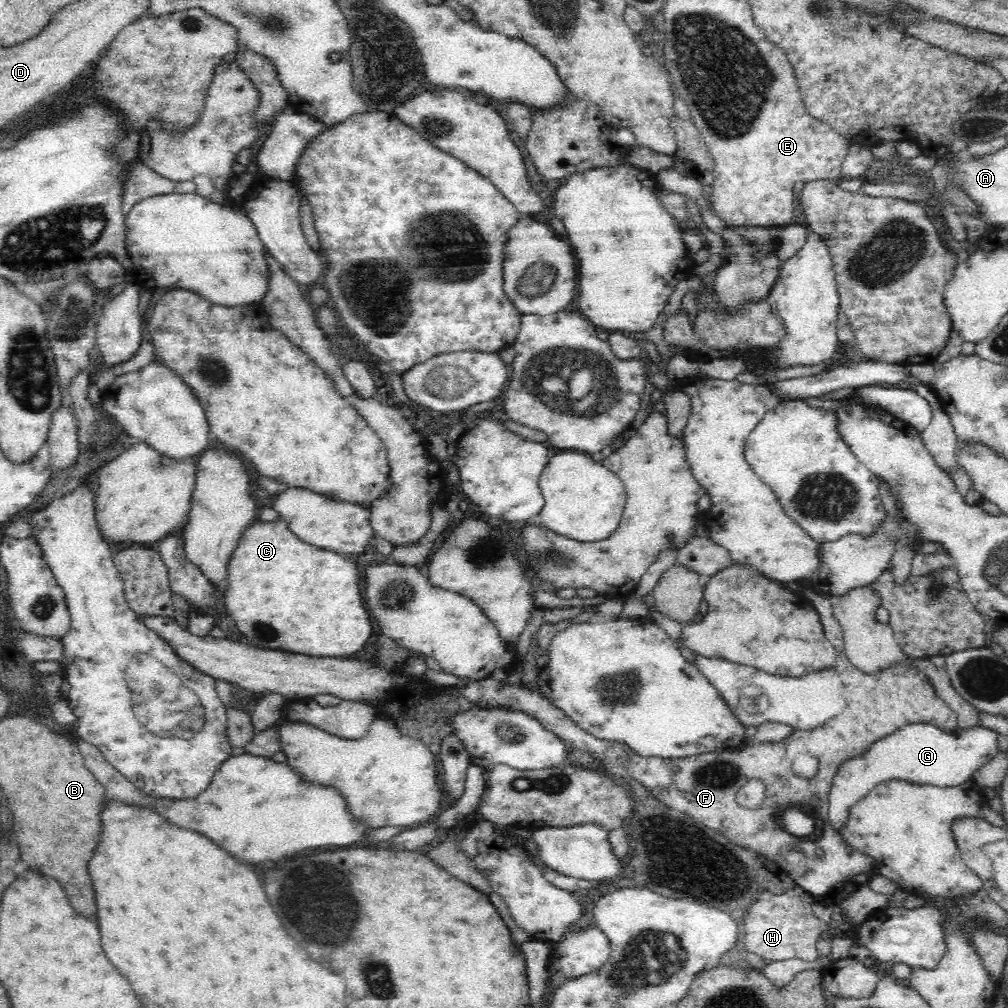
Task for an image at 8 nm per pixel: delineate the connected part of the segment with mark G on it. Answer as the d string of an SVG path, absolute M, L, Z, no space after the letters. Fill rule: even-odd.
M906 724L900 731L876 742L866 755L848 760L839 769L829 795L828 817L832 828L842 828L850 808L880 783L904 779L920 785L955 787L972 779L973 774L998 752L998 734L980 725L967 729L957 727L956 731L948 733L934 724Z

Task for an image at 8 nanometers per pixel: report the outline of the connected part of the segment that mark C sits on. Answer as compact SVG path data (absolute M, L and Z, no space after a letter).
M280 518L250 525L227 571L224 607L252 645L330 658L358 652L372 636L356 564L344 554L300 540Z

